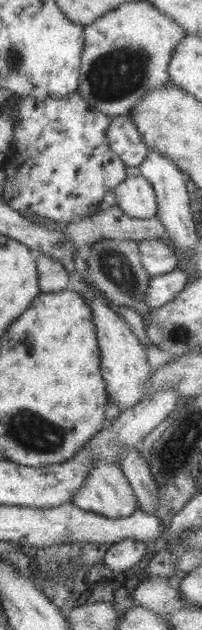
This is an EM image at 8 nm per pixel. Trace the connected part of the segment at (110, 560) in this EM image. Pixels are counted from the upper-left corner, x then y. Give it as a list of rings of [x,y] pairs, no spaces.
[[[123,539],[119,543],[113,543],[105,552],[102,566],[106,566],[116,572],[135,567],[147,553],[146,547],[145,542],[133,539]]]

